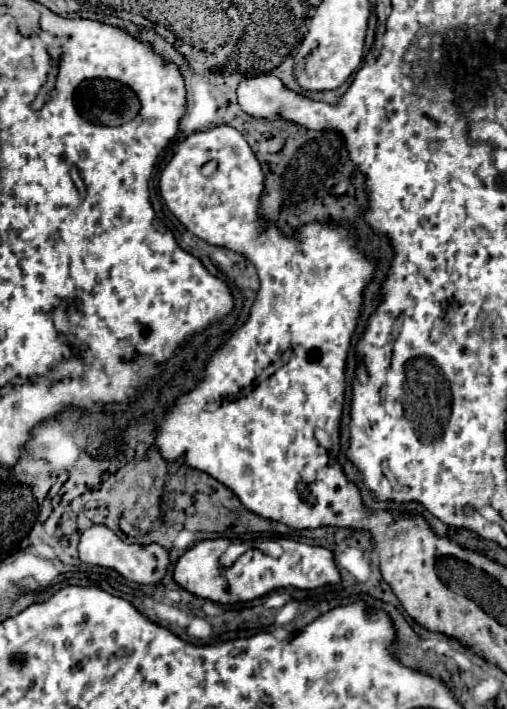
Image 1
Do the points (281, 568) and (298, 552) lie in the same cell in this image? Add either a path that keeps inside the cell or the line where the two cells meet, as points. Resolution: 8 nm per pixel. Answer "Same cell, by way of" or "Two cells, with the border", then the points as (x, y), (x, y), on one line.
Same cell, by way of (289, 561)

